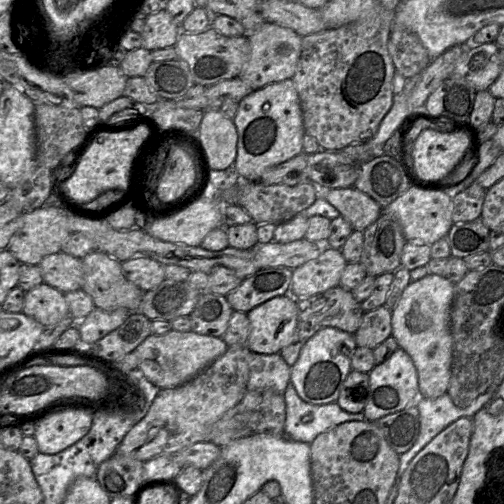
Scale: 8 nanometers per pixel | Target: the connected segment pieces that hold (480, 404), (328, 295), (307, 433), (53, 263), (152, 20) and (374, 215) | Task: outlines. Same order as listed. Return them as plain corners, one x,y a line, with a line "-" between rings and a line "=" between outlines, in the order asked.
488,389
478,396
467,408
454,405
448,393
429,399
419,397
416,405
419,411
420,431
416,443
407,452
400,455
399,469
395,486
398,489
401,478
411,460
440,432
461,417
473,418
494,396
497,389
=
341,286
333,287
309,298
301,298
300,300
297,300
297,305
298,319
292,341
280,351
281,357
290,367
298,360
304,344
320,329
334,327
355,334
364,315
361,303
355,300
352,291
=
291,382
285,389
284,398
286,405
284,435
293,441
311,444
319,434
344,422
366,421
363,412
346,412
336,402
315,405
303,401
=
60,251
44,257
38,266
43,282
63,294
79,290
84,284
82,259
=
166,9
147,16
142,35
142,47
153,51
174,46
178,40
181,25
176,24
=
355,187
319,189
318,197
333,205
354,230
364,231
383,213
380,205

